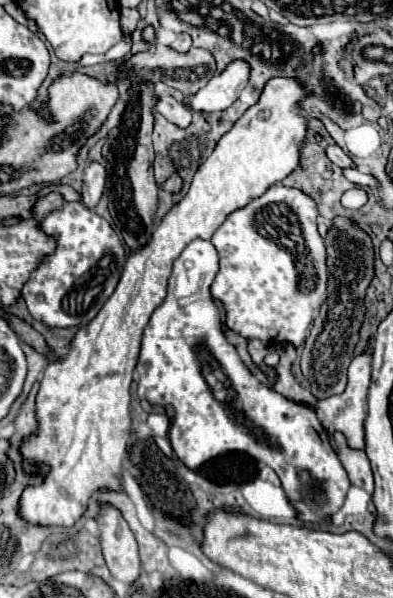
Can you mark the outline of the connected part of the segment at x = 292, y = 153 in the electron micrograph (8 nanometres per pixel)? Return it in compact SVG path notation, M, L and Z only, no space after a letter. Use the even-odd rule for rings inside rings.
M275 77L265 85L259 103L247 109L245 115L233 125L233 129L219 139L215 151L197 169L187 195L163 215L161 223L151 233L151 241L143 245L143 249L135 249L135 253L129 253L115 293L107 299L97 317L77 331L77 335L71 339L69 353L59 361L51 361L47 365L39 393L35 397L37 431L29 435L19 447L23 457L23 473L43 479L41 485L25 487L21 493L19 515L27 523L37 527L71 527L83 517L87 501L95 493L95 489L121 489L119 473L123 469L123 459L127 457L127 441L131 437L129 387L133 381L133 369L137 363L143 329L149 323L151 313L165 299L167 279L171 275L173 261L191 241L211 239L229 213L245 207L255 197L261 197L271 185L283 181L299 165L299 145L305 141L307 119L305 115L295 115L293 111L297 111L297 103L303 97L305 91L295 79Z

